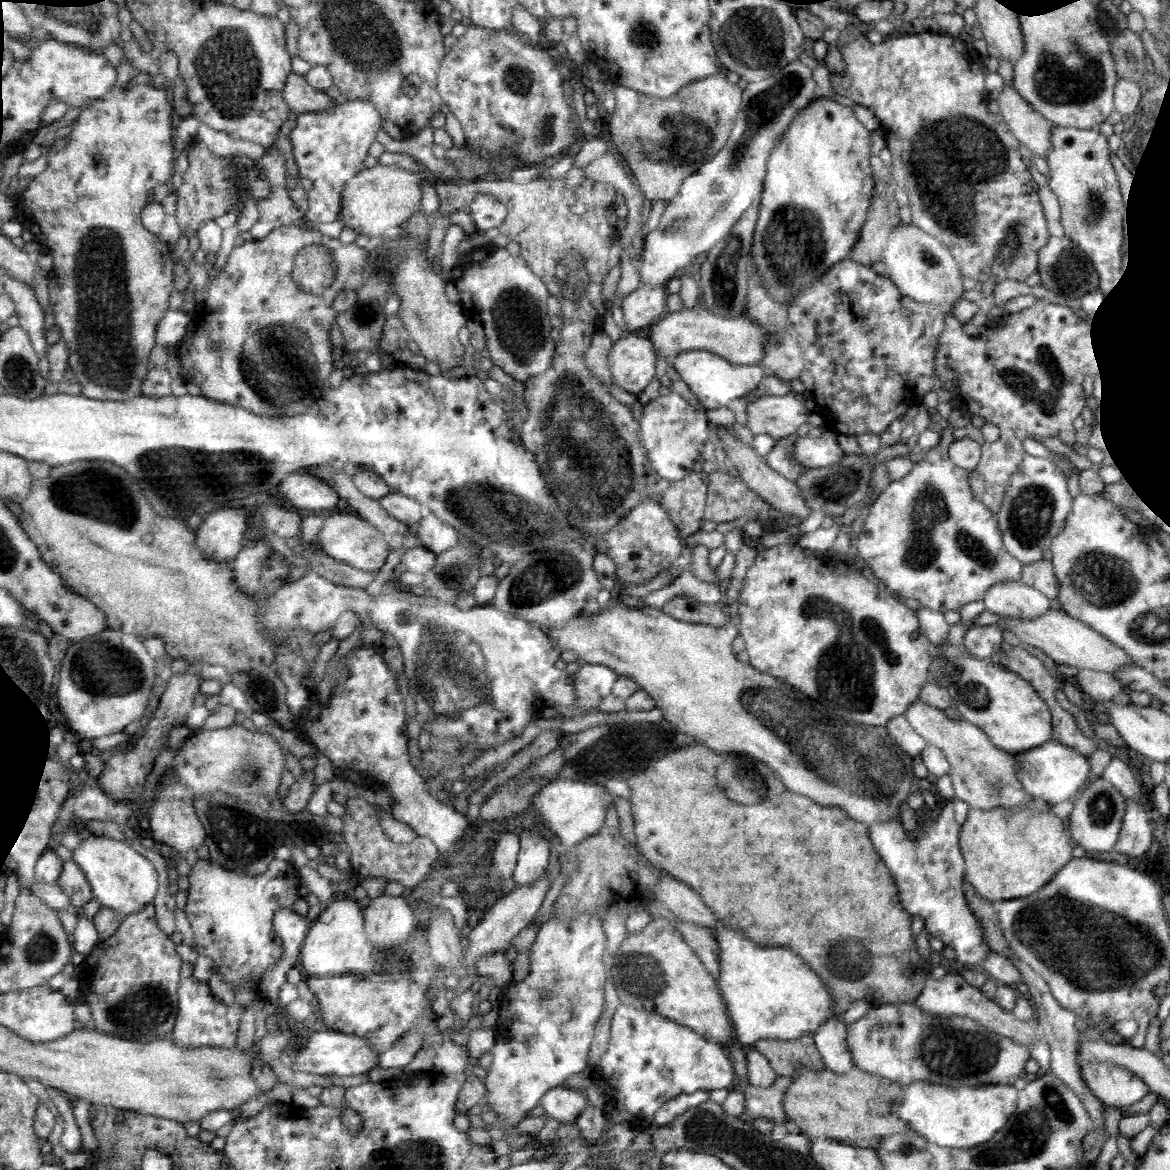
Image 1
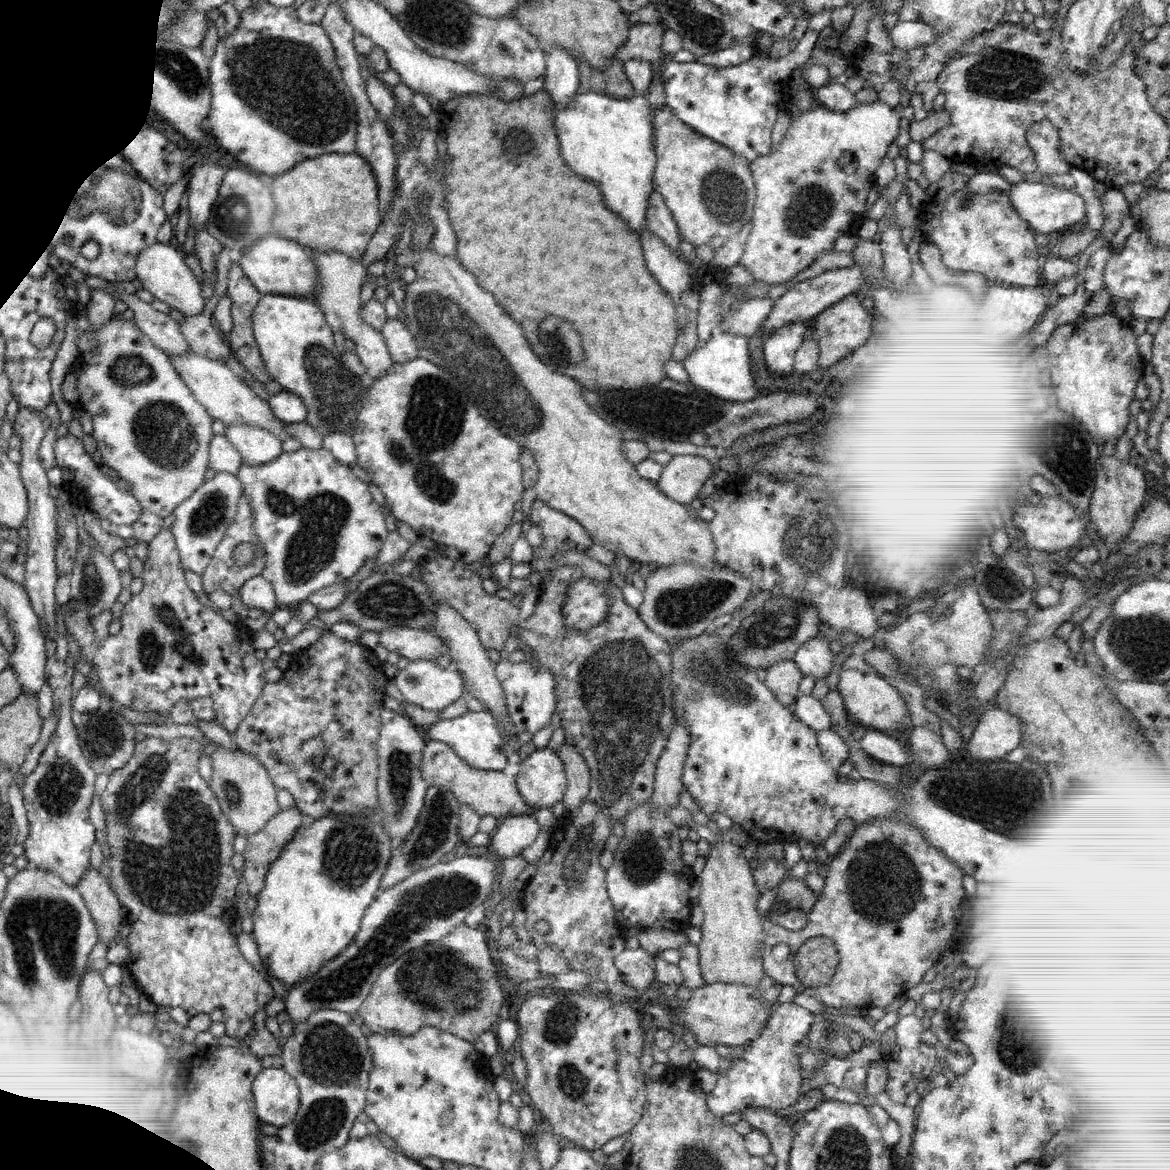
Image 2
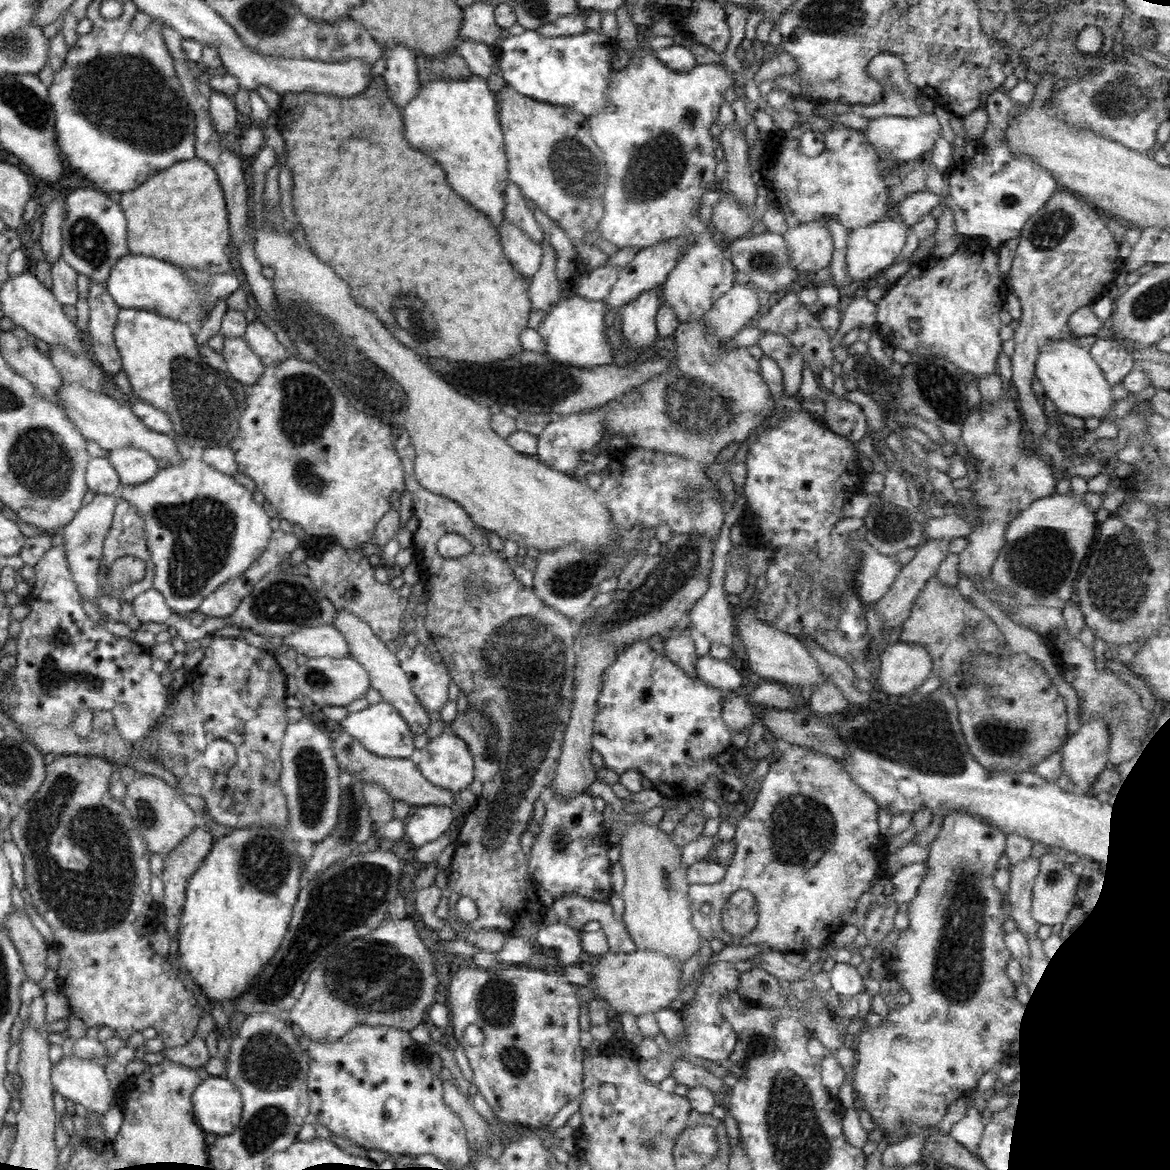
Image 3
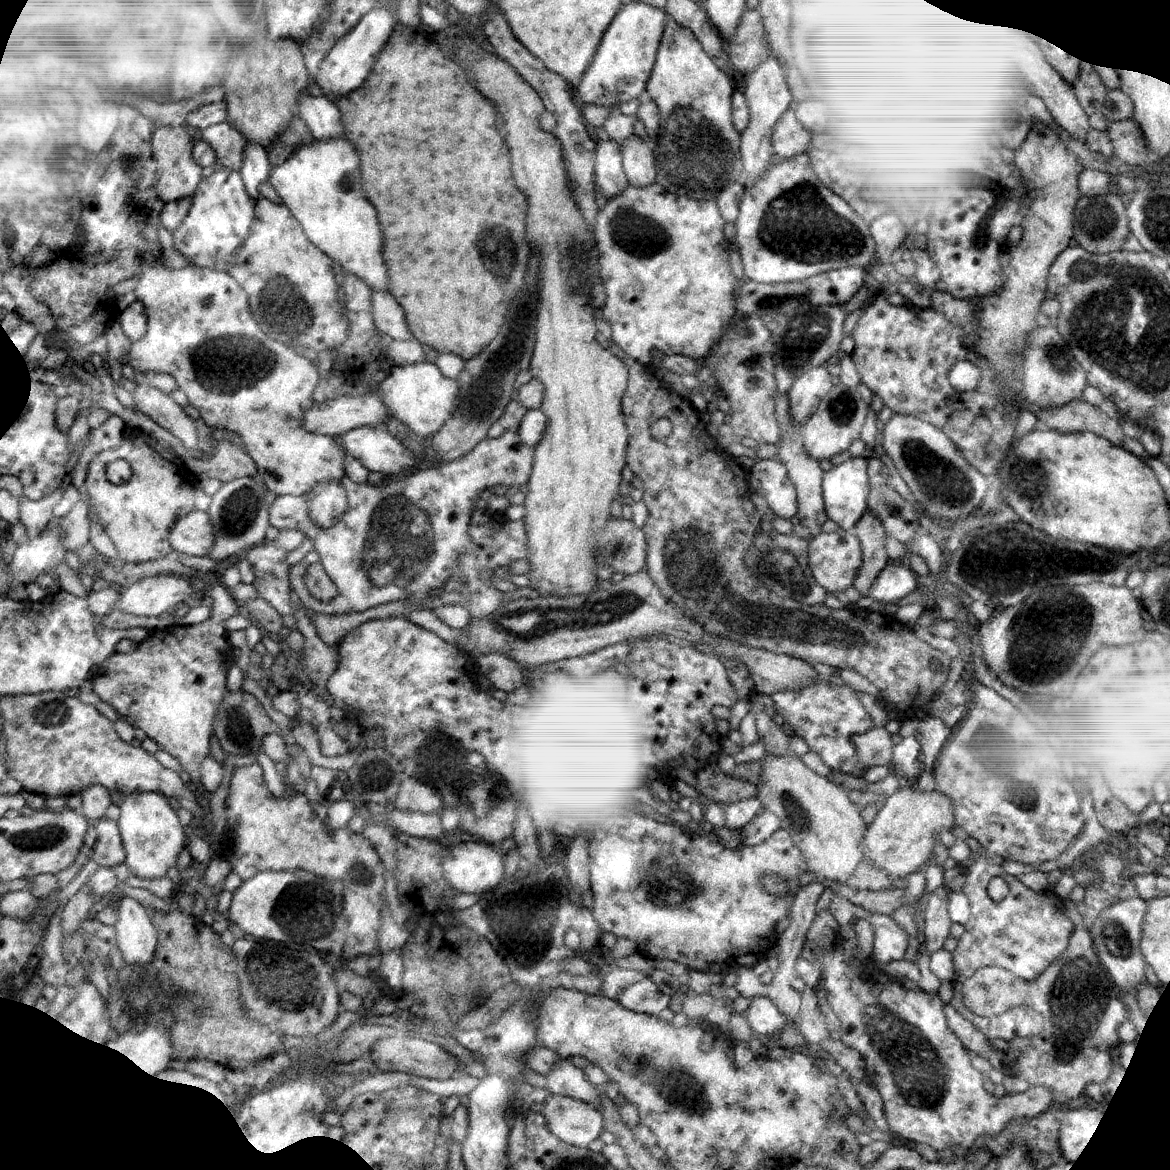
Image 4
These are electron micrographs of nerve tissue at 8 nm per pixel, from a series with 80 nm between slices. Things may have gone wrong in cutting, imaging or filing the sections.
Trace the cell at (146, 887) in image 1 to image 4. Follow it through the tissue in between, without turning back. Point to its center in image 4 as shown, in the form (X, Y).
(153, 837)

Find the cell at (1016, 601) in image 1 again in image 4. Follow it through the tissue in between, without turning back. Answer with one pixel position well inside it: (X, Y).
(789, 139)

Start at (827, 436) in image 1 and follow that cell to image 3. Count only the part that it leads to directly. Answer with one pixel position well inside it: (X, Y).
(326, 640)

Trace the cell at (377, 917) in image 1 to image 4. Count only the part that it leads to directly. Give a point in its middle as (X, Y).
(192, 533)

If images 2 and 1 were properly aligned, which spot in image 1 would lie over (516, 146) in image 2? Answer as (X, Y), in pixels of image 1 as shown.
(849, 957)

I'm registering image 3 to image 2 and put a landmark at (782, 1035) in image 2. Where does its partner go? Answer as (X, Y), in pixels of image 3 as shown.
(715, 992)

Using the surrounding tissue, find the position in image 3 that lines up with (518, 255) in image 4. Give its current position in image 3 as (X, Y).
(396, 328)

